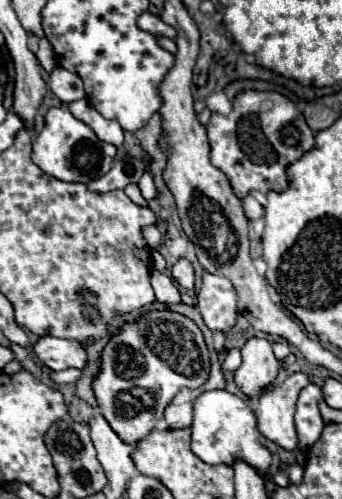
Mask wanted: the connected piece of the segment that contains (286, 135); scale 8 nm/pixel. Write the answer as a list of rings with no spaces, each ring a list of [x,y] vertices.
[[[255,89],[239,91],[233,99],[233,111],[229,115],[221,113],[211,115],[211,121],[207,123],[207,135],[211,145],[211,163],[227,175],[233,193],[239,199],[245,199],[251,191],[267,195],[269,191],[283,193],[285,189],[289,189],[287,167],[297,159],[301,159],[303,153],[315,147],[315,133],[307,125],[305,115],[297,109],[297,105],[291,99],[287,99],[277,91],[255,91]]]

